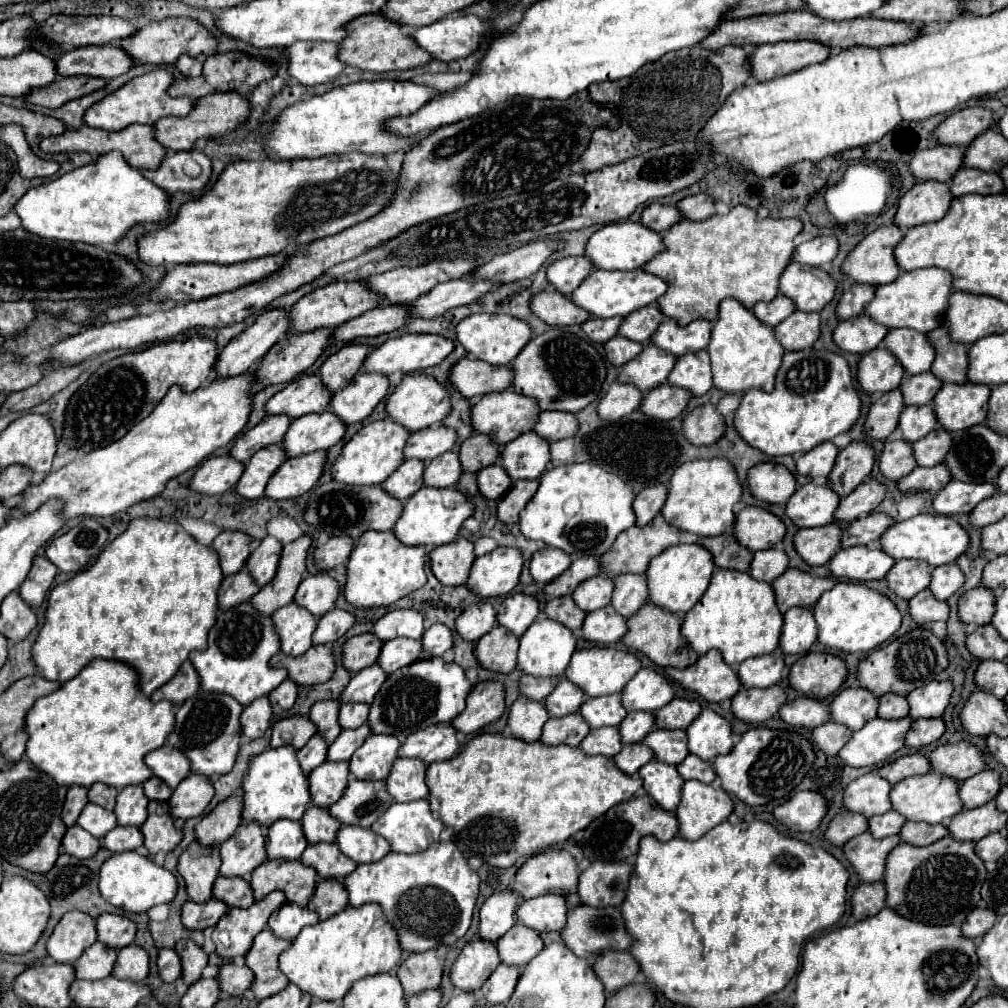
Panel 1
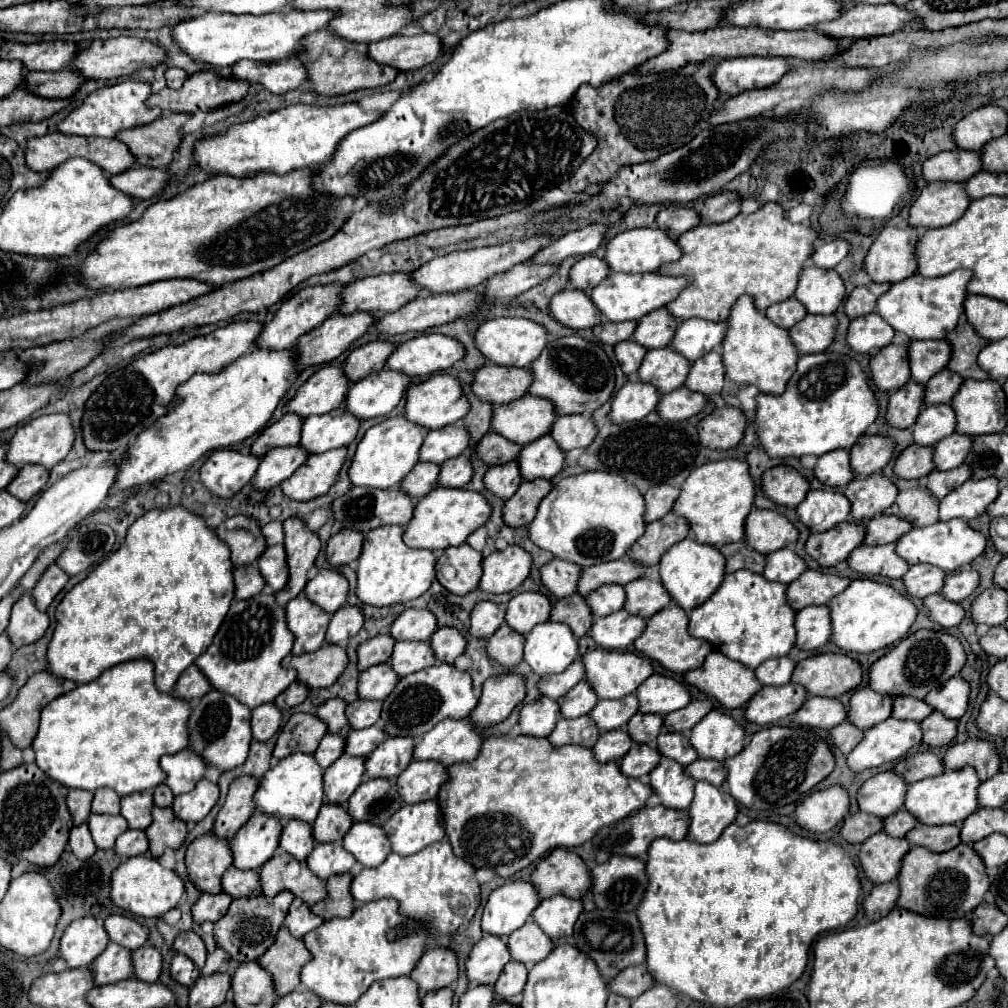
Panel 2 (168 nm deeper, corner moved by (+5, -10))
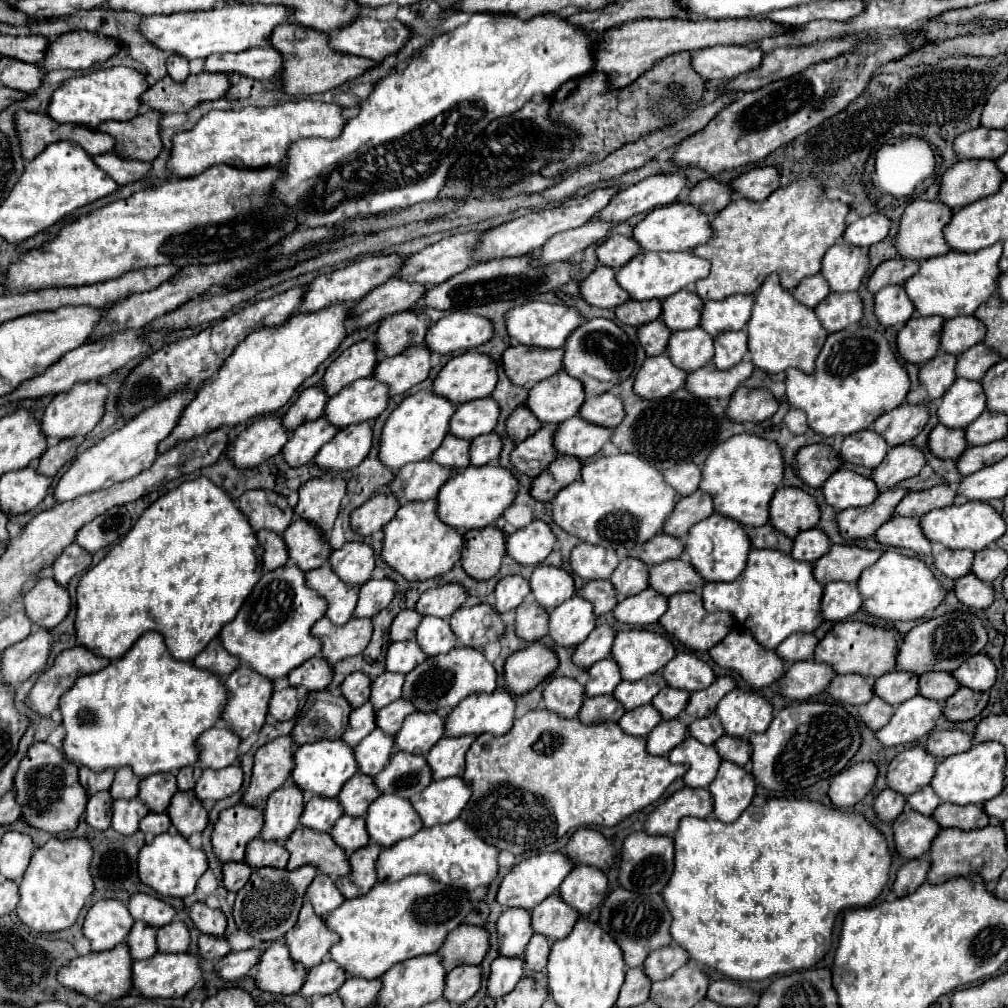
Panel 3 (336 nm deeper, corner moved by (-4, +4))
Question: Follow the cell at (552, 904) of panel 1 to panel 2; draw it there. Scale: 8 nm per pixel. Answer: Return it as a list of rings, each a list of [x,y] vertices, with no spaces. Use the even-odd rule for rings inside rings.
[[[553,895],[539,903],[539,907],[533,911],[533,919],[551,939],[561,939],[573,935],[573,925],[581,911],[583,911],[581,899]]]

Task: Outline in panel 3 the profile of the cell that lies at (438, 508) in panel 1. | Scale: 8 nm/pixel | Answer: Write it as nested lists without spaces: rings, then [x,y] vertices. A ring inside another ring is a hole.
[[[496,463],[484,465],[484,467],[466,467],[458,473],[454,473],[442,487],[436,497],[438,501],[438,517],[448,527],[454,527],[456,531],[470,531],[478,527],[492,525],[506,507],[512,505],[514,495],[518,491],[518,481],[512,477],[510,471],[502,469]]]

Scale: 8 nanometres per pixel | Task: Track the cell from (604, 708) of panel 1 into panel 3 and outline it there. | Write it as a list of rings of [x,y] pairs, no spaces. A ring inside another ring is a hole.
[[[654,673],[650,677],[644,677],[642,681],[634,681],[634,683],[622,681],[614,689],[612,697],[616,701],[620,701],[626,711],[636,709],[640,705],[648,705],[652,701],[652,697],[660,691],[660,679],[662,679],[662,675],[660,673]]]

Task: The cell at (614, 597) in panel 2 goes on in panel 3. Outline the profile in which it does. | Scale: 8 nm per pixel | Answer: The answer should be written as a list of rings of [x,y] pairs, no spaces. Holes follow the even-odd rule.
[[[622,559],[614,569],[610,583],[618,591],[620,599],[636,595],[648,587],[648,567],[638,559]]]

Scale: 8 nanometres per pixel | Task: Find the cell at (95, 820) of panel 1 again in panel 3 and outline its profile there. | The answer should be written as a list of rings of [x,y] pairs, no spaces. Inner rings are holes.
[[[116,799],[112,805],[112,829],[130,835],[138,831],[140,819],[148,815],[148,809],[142,807],[142,801],[138,799]]]

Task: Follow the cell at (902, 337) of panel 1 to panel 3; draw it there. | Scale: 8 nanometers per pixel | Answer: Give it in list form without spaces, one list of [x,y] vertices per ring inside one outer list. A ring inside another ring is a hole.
[[[954,317],[944,321],[940,335],[940,351],[948,355],[960,355],[972,345],[980,343],[986,335],[984,325],[976,317]]]

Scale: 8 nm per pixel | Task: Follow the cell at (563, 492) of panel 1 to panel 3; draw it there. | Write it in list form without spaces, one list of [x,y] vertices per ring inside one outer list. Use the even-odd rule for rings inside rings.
[[[618,453],[582,465],[580,479],[554,495],[552,521],[580,541],[604,545],[606,549],[622,549],[624,545],[632,549],[660,533],[674,503],[676,493],[664,483],[658,469],[634,455]]]

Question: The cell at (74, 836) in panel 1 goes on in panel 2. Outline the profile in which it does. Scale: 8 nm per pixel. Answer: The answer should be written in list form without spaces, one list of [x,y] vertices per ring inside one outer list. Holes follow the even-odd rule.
[[[81,823],[77,827],[71,829],[71,835],[69,835],[69,847],[71,851],[79,857],[79,859],[89,859],[89,855],[93,855],[93,851],[97,849],[93,839],[91,839],[91,833],[89,833],[89,827],[87,823]]]

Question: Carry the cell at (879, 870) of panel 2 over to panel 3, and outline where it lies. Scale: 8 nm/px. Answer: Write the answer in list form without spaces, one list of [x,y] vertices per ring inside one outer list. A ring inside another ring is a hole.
[[[904,809],[892,823],[896,853],[904,861],[924,857],[938,829],[940,827],[932,817],[924,817],[920,813],[914,813],[912,809]]]

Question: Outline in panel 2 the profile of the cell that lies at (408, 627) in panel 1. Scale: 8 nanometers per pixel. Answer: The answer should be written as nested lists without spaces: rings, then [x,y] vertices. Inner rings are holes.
[[[405,609],[393,623],[391,635],[397,641],[423,641],[437,629],[437,619],[425,609]]]

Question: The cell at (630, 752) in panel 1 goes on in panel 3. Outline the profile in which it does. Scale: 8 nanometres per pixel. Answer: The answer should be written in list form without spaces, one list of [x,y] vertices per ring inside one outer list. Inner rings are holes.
[[[678,719],[674,721],[660,721],[652,733],[646,737],[646,751],[650,755],[666,757],[670,749],[674,749],[686,737],[686,725]]]

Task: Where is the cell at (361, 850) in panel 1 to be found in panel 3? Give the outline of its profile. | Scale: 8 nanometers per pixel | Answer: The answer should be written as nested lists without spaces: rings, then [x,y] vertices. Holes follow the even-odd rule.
[[[380,795],[366,813],[366,831],[380,847],[390,847],[422,829],[422,821],[414,815],[410,801],[402,797]]]

